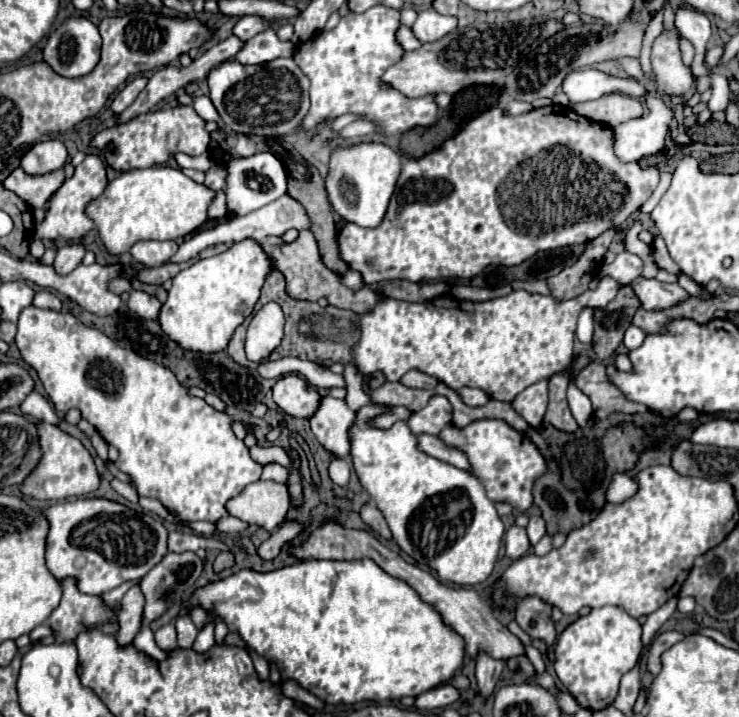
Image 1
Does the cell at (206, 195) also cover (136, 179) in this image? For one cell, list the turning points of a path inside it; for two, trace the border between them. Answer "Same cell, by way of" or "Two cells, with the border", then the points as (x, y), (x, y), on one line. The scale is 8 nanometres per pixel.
Same cell, by way of (156, 175)

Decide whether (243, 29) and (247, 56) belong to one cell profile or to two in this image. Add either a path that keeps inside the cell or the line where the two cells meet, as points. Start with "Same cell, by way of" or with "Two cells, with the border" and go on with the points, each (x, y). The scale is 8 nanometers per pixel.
Two cells, with the border (244, 42), (249, 41), (258, 33), (261, 33), (262, 31), (269, 29), (271, 26), (274, 26)

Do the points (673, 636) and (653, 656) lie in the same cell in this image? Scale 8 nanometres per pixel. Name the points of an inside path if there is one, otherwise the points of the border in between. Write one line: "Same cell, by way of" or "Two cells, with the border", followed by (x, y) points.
Same cell, by way of (658, 641)

